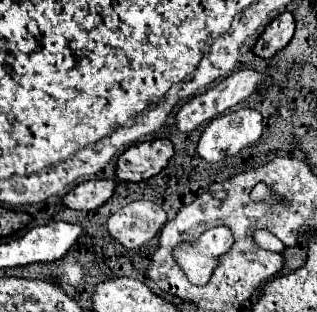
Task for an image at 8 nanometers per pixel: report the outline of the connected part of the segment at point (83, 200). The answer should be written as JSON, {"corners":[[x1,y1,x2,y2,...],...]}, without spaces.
{"corners":[[90,180,78,184,74,190,70,190,62,204,72,210,94,210,102,206,114,192,112,180]]}

